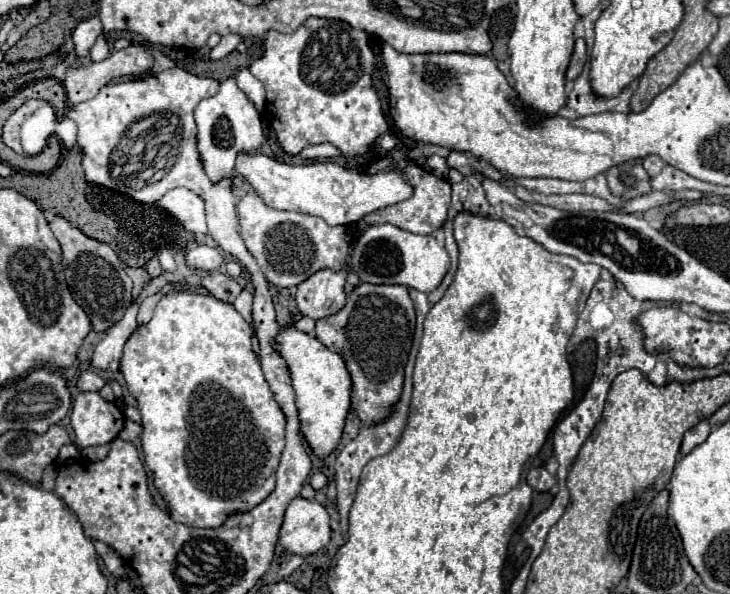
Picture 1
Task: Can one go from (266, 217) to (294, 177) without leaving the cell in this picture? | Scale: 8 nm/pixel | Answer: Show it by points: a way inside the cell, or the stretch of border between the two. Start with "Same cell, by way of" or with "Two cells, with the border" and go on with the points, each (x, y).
Two cells, with the border (255, 193), (270, 208), (275, 208), (279, 211), (294, 211), (319, 216), (329, 225), (342, 225), (346, 227)

